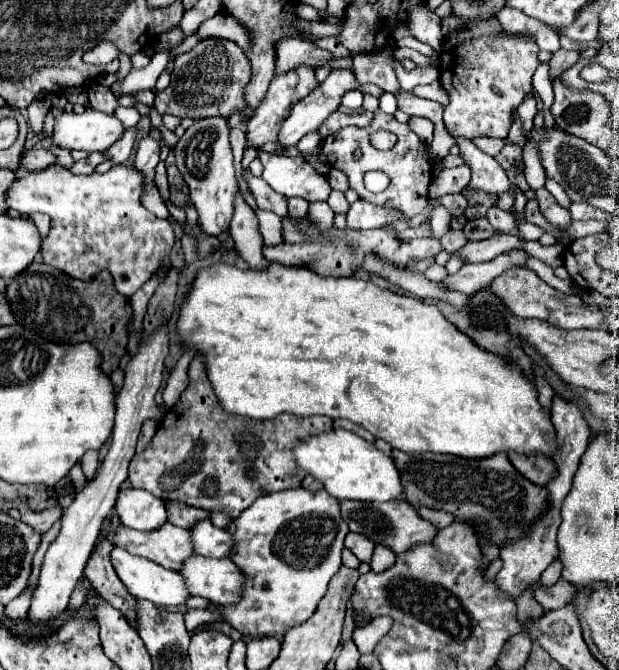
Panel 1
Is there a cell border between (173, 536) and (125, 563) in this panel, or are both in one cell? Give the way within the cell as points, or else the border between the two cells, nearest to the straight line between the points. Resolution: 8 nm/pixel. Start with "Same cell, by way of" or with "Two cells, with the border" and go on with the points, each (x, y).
Two cells, with the border (115, 546), (129, 551), (132, 555), (148, 558), (150, 561), (154, 561), (154, 563), (166, 569), (177, 570)

